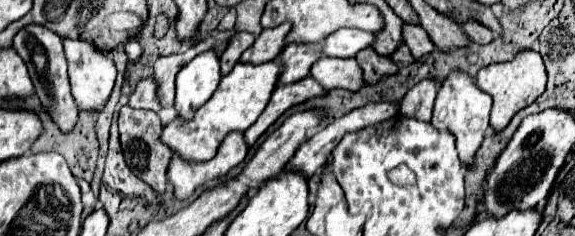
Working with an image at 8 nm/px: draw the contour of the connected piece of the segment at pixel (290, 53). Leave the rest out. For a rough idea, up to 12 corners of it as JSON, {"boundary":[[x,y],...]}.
{"boundary":[[320,43],[286,45],[278,83],[296,83],[320,59]]}

